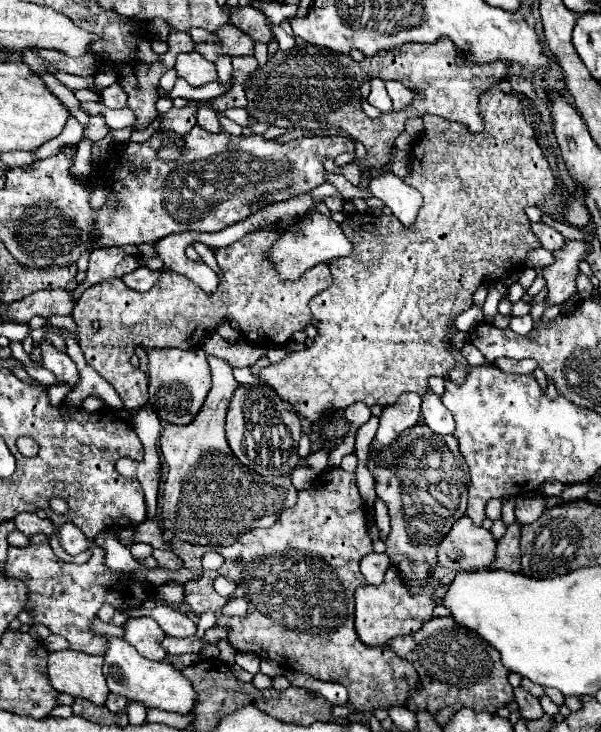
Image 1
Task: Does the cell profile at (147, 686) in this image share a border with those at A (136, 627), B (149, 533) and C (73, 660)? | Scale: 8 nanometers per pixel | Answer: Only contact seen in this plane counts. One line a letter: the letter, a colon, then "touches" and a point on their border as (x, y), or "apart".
A: touches (141, 654)
B: apart
C: touches (104, 675)

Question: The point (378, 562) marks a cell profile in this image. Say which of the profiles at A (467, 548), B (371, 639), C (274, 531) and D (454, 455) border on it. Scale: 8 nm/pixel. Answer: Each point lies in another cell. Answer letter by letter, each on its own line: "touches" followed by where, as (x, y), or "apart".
A: apart
B: touches (383, 578)
C: touches (359, 566)
D: touches (388, 559)

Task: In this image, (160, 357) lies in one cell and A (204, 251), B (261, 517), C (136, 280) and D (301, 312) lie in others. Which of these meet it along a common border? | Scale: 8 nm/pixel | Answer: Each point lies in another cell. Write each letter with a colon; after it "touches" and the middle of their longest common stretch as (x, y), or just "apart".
A: apart
B: touches (203, 402)
C: apart
D: touches (174, 347)

